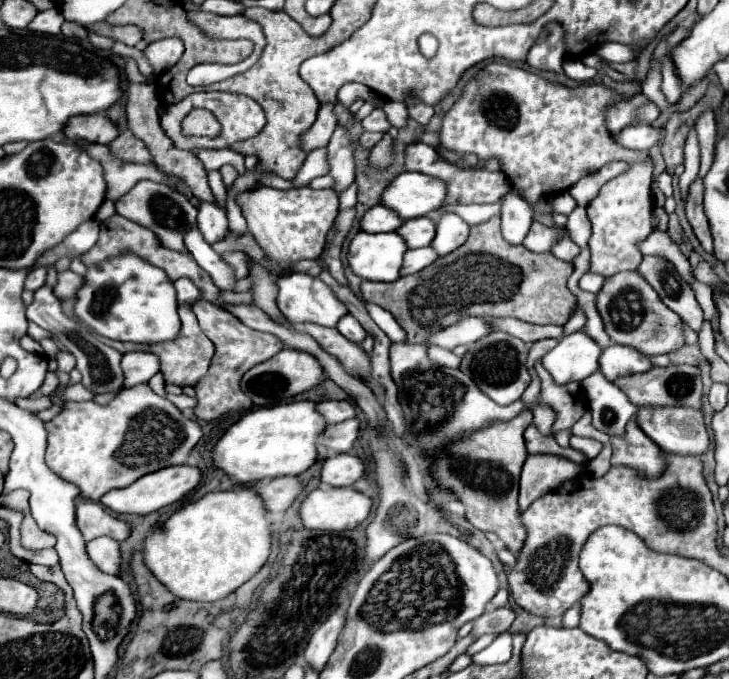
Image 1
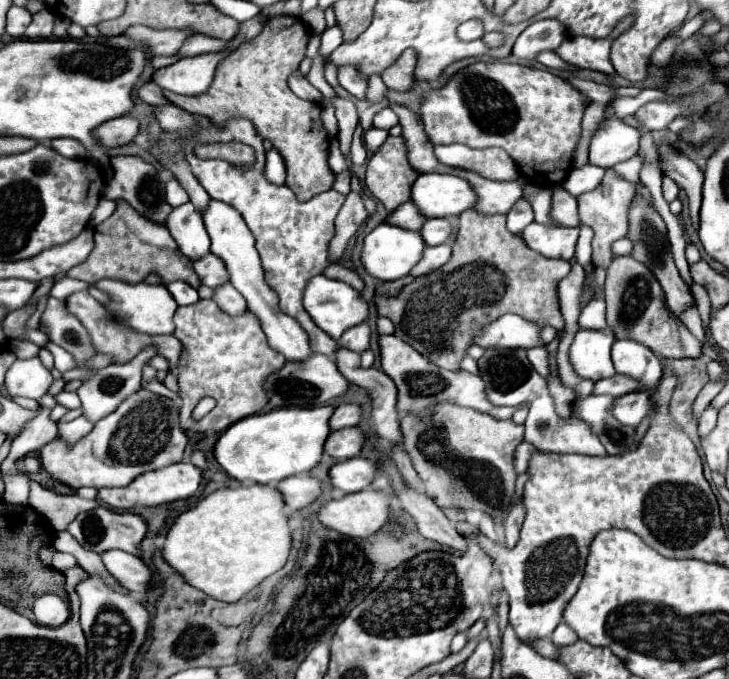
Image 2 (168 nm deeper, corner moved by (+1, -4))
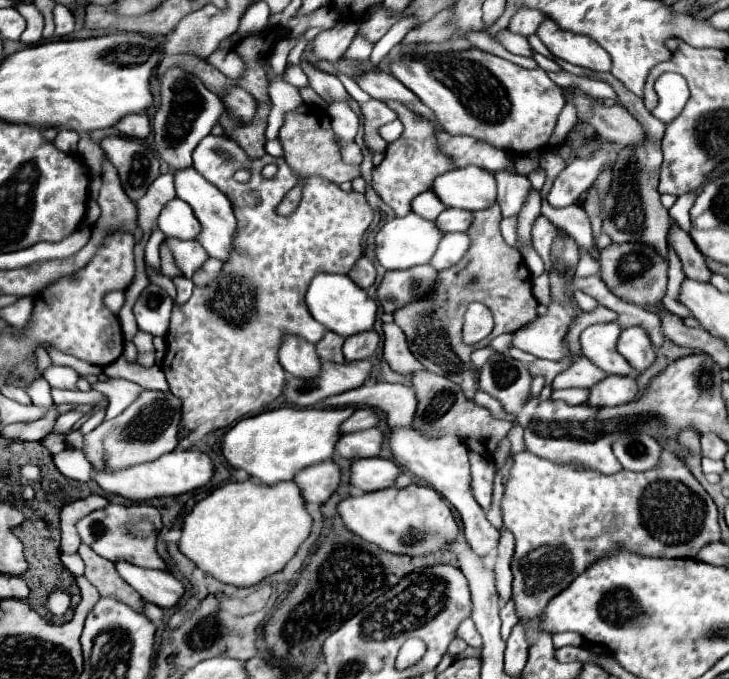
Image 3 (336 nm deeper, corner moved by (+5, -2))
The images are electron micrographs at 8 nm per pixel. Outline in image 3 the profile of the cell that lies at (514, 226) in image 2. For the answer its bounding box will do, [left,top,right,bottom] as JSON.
[495,171,531,217]

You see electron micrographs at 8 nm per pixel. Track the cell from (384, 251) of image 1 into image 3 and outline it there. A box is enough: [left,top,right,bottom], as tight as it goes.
[375,213,441,271]

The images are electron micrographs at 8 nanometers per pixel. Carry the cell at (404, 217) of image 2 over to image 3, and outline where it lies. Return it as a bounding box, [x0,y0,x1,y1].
[411,191,445,221]

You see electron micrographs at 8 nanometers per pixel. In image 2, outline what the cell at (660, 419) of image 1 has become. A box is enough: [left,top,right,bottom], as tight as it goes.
[611,391,655,427]

